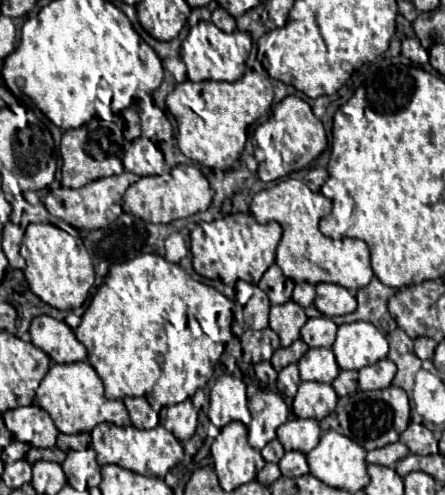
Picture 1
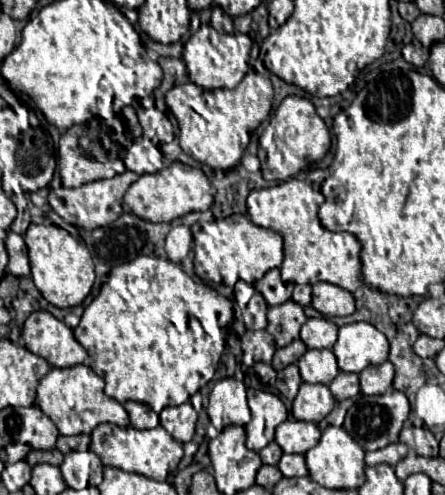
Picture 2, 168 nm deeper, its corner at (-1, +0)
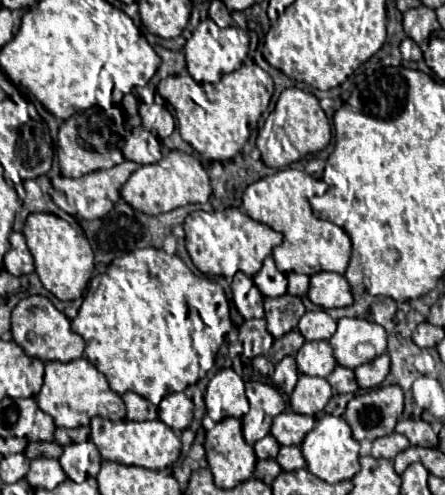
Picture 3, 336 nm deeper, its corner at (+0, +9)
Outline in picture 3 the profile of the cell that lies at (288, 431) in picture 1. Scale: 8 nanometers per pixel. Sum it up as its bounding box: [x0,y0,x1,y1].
[271,410,315,446]

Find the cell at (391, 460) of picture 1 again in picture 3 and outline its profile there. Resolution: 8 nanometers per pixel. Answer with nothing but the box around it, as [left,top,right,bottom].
[371,434,409,460]

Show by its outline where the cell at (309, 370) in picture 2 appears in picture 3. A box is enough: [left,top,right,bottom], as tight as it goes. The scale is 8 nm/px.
[295,340,337,378]

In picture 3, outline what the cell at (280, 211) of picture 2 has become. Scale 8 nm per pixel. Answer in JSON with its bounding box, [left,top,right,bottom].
[243,167,351,276]

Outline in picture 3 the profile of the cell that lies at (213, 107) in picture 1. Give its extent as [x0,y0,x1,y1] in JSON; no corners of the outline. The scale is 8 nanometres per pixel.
[157,62,273,162]

